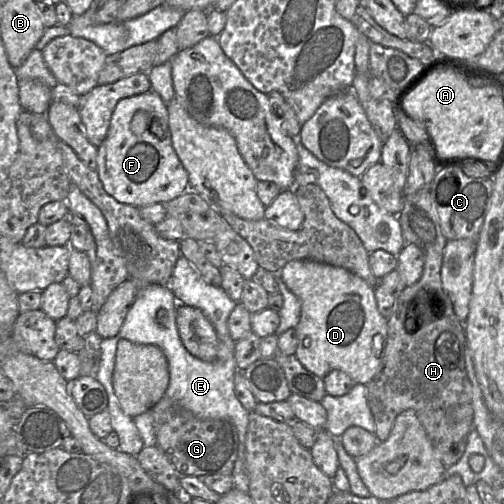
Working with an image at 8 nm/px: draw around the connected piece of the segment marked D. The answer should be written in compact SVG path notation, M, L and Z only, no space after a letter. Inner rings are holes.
M313 260L289 261L280 277L301 303L295 353L299 362L321 378L338 369L366 385L379 371L387 343L388 318L377 308L375 288L345 268Z

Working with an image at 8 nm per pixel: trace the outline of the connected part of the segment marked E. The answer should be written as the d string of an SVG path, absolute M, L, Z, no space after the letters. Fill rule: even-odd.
M181 255L174 267L169 285L150 284L142 287L130 307L119 333L101 341L101 360L96 379L104 386L107 395L114 395L113 373L117 345L120 339L136 344L152 344L165 354L169 368L169 385L165 396L182 409L202 419L225 419L232 422L238 431L238 455L232 471L234 488L249 493L249 477L246 470L245 439L249 424L249 411L235 394L234 378L237 369L235 360L235 341L228 330L228 317L237 303L222 287L208 283L191 262ZM179 304L199 308L213 324L219 340L218 356L207 362L193 356L183 345L176 324L176 309ZM164 310L167 319L164 326L157 323L157 314Z

